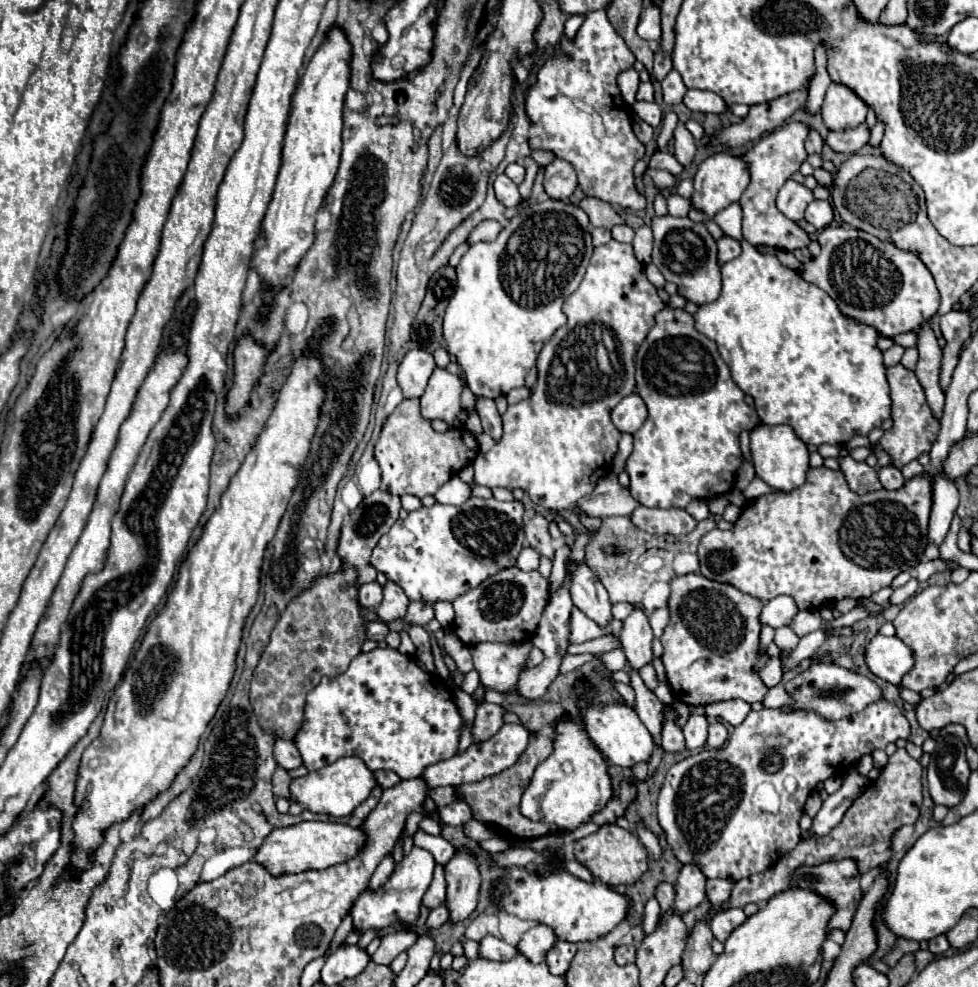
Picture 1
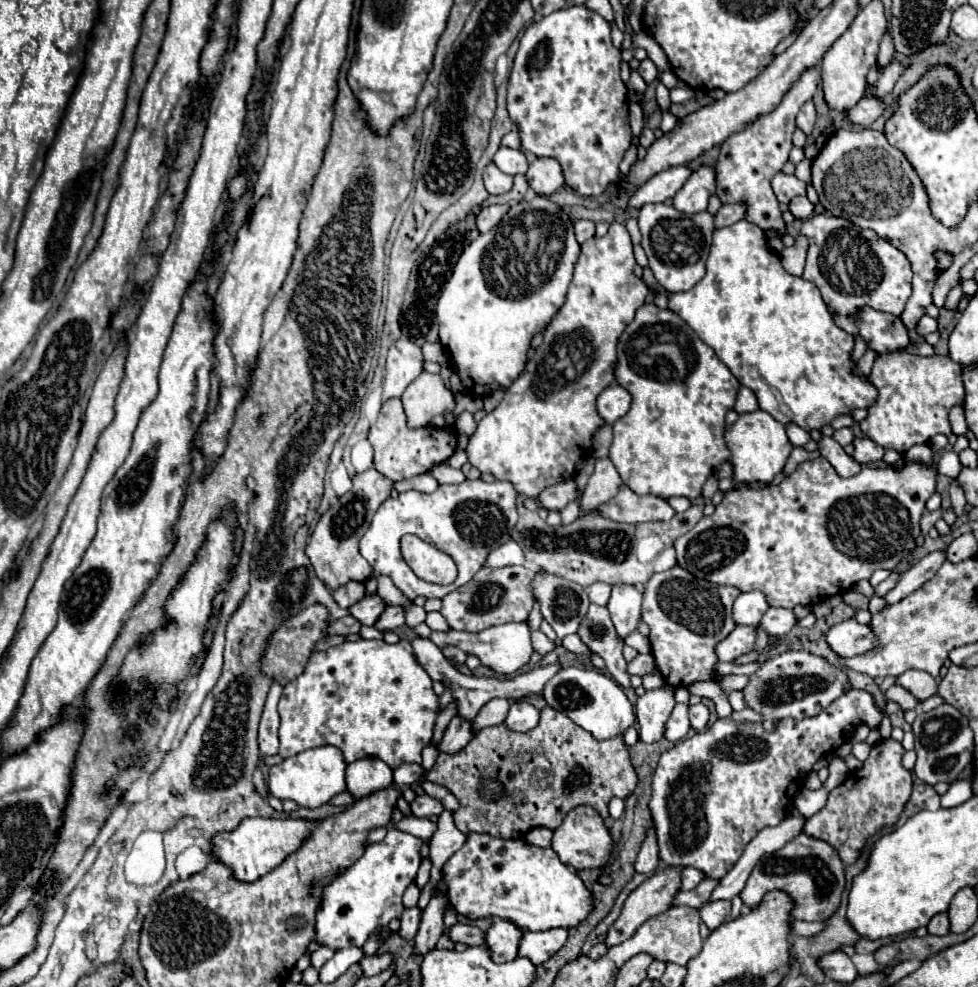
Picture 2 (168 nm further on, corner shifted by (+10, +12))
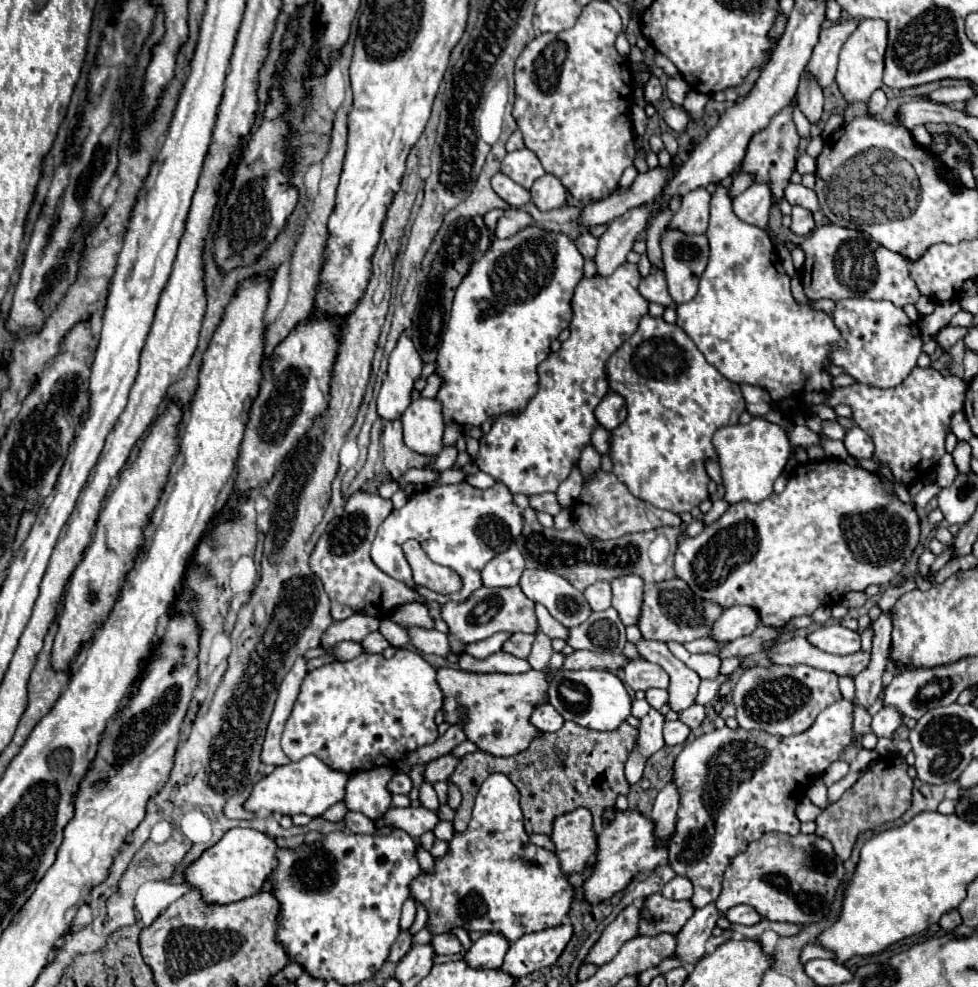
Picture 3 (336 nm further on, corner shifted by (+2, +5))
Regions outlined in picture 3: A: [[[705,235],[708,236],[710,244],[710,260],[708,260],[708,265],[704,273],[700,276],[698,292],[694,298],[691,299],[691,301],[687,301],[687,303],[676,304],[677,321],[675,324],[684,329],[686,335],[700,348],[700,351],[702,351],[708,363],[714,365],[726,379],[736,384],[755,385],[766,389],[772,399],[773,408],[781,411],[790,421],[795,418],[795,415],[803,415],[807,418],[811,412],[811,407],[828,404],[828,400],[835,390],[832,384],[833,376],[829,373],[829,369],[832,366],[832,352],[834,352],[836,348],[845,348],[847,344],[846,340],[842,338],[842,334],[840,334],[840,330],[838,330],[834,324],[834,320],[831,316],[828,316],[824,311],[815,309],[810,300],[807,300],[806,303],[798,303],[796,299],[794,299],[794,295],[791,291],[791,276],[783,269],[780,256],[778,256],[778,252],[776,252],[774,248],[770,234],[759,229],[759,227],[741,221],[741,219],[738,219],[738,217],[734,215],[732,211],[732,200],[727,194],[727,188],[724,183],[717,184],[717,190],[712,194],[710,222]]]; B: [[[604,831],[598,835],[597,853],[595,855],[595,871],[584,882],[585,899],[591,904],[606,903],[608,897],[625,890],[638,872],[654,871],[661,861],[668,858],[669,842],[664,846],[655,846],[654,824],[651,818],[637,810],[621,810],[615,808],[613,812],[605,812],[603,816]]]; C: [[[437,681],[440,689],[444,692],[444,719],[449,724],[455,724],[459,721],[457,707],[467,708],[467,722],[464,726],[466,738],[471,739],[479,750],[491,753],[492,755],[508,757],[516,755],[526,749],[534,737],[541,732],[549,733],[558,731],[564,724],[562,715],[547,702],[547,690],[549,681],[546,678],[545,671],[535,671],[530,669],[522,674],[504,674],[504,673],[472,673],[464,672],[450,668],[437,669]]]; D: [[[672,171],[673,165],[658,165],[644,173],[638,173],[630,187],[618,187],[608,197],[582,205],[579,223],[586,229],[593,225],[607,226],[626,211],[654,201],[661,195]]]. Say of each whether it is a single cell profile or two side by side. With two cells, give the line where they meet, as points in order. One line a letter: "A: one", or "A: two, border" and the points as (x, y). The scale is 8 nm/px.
A: one
B: one
C: two, border (546, 702), (544, 701), (539, 704), (528, 717), (528, 721), (541, 731)
D: one

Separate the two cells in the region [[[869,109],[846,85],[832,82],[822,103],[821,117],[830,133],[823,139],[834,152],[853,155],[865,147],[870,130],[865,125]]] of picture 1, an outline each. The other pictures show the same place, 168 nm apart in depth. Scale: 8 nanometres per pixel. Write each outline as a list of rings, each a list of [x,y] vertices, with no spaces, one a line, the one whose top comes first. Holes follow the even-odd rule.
[[[832,82],[822,103],[821,117],[828,130],[844,132],[863,124],[869,109],[846,85]]]
[[[865,123],[858,128],[844,130],[844,132],[830,131],[823,139],[834,152],[853,155],[860,148],[865,147],[870,138],[870,130]]]

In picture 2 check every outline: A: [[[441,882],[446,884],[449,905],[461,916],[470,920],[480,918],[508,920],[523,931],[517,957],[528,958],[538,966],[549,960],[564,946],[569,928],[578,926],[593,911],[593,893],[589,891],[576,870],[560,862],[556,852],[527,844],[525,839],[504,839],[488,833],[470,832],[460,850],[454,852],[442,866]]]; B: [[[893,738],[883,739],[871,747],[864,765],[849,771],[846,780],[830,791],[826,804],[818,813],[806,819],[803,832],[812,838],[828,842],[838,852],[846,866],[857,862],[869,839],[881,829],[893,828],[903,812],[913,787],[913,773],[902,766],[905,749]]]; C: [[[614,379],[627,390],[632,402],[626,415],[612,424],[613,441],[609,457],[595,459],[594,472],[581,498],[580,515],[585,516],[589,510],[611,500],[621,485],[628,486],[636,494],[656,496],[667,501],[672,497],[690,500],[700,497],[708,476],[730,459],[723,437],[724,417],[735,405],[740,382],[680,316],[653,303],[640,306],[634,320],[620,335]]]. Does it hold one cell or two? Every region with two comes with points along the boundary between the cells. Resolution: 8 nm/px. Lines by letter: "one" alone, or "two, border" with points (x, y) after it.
A: two, border (568, 929), (565, 927), (553, 927), (550, 930), (544, 931), (523, 931)
B: one
C: two, border (609, 457), (608, 459), (617, 471), (623, 484)

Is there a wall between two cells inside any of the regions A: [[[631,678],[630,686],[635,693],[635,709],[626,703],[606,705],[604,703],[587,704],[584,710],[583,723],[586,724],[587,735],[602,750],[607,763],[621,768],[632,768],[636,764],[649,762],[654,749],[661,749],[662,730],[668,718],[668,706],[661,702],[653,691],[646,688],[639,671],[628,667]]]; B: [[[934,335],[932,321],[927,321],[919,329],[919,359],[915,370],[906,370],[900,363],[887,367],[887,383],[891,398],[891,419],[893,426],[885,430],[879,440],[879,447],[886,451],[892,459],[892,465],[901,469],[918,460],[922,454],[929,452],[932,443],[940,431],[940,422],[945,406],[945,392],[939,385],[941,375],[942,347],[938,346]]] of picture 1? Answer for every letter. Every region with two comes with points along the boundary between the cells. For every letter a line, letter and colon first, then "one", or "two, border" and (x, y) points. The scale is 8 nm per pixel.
A: two, border (635, 709), (635, 713), (648, 730), (652, 743), (656, 747)
B: two, border (914, 371), (913, 373), (923, 390), (927, 406), (938, 421)

